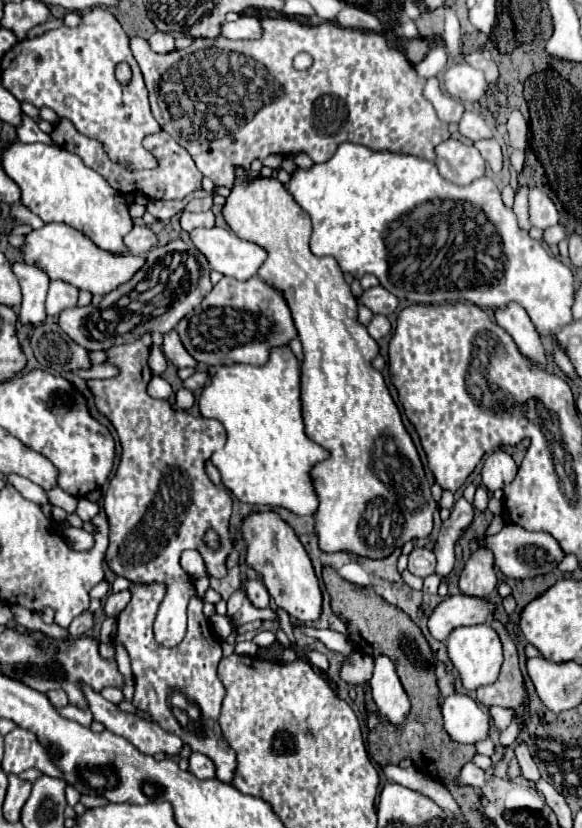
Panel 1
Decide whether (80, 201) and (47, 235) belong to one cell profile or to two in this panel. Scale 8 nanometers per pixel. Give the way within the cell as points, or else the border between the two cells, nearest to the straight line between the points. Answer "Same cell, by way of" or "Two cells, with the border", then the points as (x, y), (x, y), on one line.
Two cells, with the border (46, 224), (54, 223), (55, 221), (63, 222), (65, 225), (81, 231), (83, 235), (89, 237), (101, 249), (118, 254), (128, 252)

